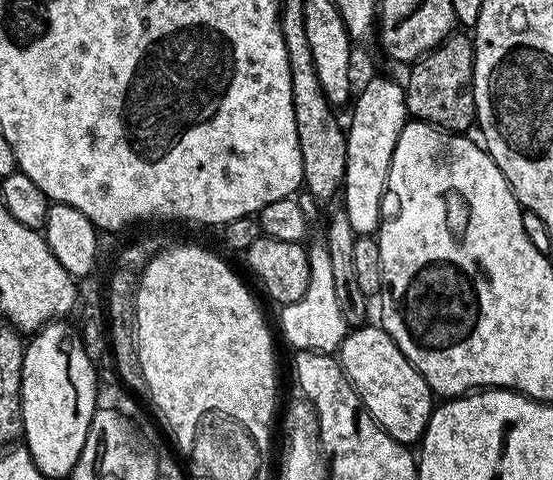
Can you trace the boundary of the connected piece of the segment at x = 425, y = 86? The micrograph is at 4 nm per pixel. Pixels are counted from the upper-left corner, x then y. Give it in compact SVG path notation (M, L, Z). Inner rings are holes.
M452 34L430 53L415 61L410 66L408 79L405 79L406 114L414 120L425 121L446 132L465 133L476 122L477 108L474 99L474 51L472 40L465 34Z

